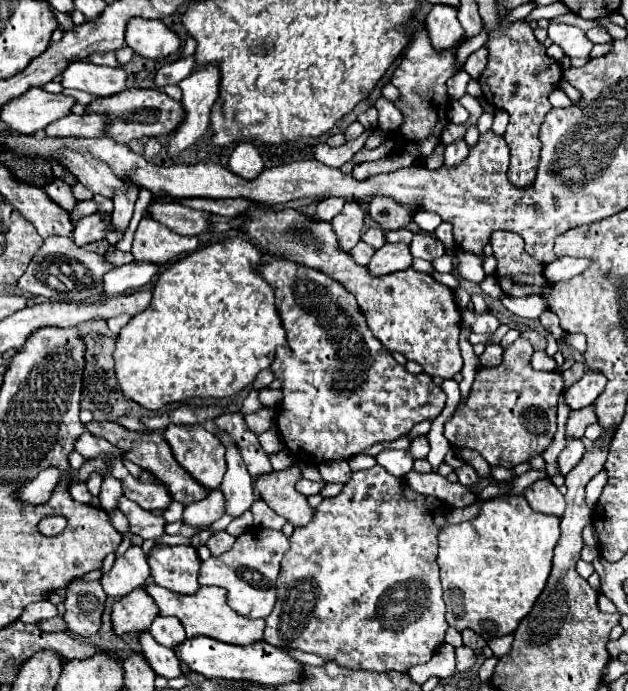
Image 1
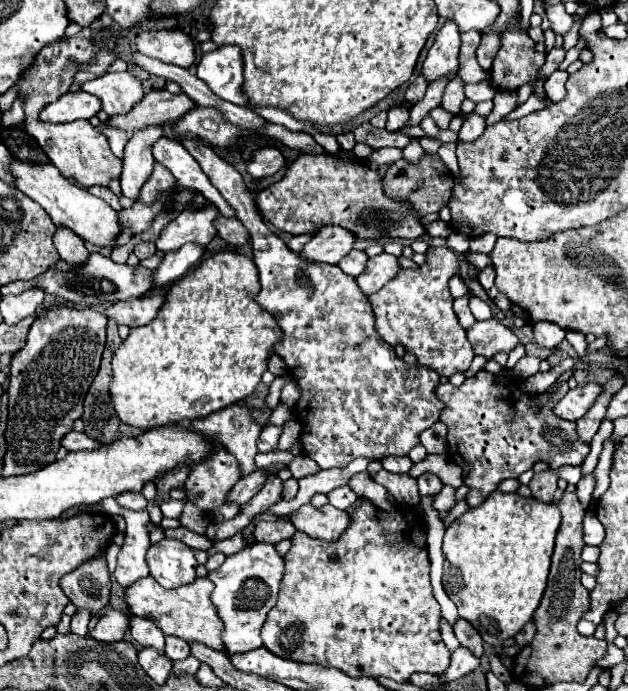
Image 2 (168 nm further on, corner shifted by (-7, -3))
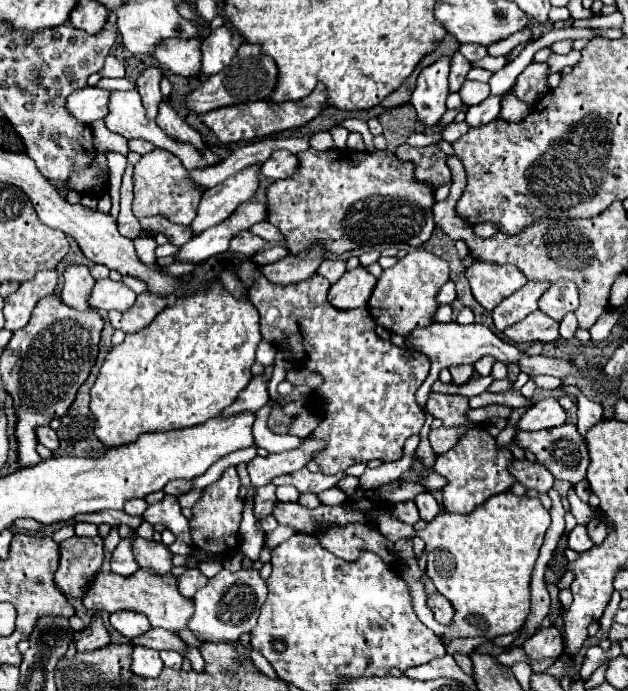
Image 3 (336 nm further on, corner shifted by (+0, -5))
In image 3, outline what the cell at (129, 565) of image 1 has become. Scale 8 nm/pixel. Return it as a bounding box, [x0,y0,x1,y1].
[111,538,139,576]

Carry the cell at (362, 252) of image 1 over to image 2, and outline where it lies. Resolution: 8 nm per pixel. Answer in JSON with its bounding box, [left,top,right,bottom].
[338,250,368,276]

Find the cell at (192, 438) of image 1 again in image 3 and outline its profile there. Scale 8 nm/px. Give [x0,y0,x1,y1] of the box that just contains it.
[191,468,245,556]

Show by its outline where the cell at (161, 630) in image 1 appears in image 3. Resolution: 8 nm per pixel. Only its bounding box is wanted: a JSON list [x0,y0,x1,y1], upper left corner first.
[161,650,183,670]

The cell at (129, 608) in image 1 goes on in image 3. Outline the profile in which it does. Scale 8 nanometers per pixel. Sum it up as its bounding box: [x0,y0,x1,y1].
[75,618,111,652]

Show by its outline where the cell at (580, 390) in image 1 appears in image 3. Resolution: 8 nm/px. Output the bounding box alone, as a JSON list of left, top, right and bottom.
[517,398,565,430]

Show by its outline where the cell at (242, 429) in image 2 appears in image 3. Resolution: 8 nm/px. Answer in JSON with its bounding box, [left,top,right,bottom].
[223,376,269,416]

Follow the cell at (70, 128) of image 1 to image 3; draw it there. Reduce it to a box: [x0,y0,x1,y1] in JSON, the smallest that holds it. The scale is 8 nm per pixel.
[185,42,279,114]

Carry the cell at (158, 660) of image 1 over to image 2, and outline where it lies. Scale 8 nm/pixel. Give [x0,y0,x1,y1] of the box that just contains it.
[130,616,164,654]

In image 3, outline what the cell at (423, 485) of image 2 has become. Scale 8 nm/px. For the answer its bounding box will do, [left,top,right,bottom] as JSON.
[415,492,441,522]

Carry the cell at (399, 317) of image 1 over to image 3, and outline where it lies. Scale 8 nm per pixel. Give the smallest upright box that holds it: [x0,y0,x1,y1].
[369,250,449,338]

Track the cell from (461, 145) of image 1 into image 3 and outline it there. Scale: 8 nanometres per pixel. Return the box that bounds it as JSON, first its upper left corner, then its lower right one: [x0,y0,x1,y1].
[465,96,503,128]

